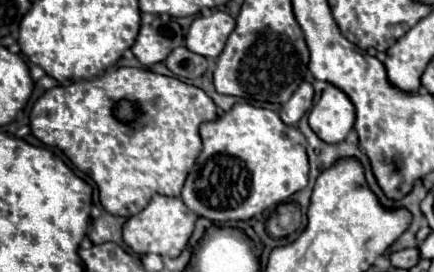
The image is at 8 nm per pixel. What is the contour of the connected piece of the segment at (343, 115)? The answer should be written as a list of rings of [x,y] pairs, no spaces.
[[[327,85],[319,103],[309,113],[309,125],[315,135],[325,143],[341,143],[347,139],[353,123],[355,107],[349,97],[341,89]]]

